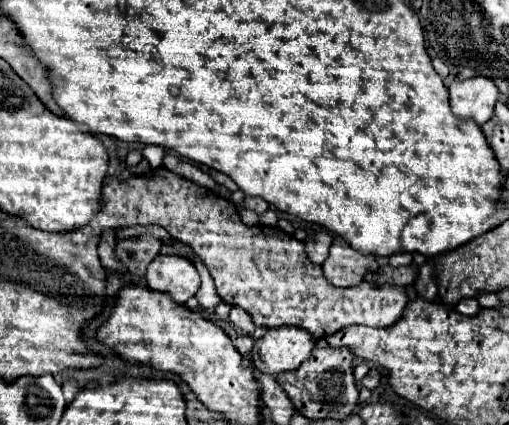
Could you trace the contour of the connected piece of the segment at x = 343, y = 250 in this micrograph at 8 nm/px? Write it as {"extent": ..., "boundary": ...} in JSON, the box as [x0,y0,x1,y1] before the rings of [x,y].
{"extent":[322,237,378,287],"boundary":[[[334,237],[332,247],[330,247],[330,255],[328,259],[322,263],[324,275],[326,279],[336,285],[336,287],[352,287],[362,283],[366,273],[374,273],[378,269],[376,257],[372,255],[362,255],[354,249],[350,249],[350,245],[340,239]]]}

